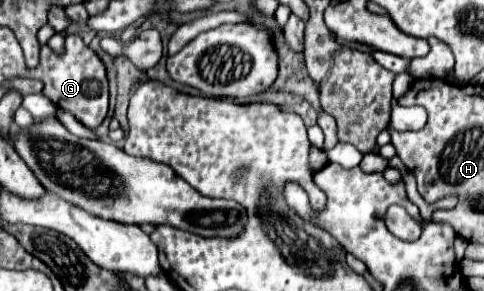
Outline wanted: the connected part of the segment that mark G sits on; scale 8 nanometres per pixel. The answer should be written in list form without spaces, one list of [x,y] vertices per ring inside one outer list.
[[[65,35],[65,53],[57,55],[49,45],[41,45],[41,61],[33,69],[37,79],[43,81],[43,95],[53,101],[55,107],[73,113],[85,127],[97,129],[109,111],[109,83],[107,69],[99,55],[83,43],[79,35]]]

